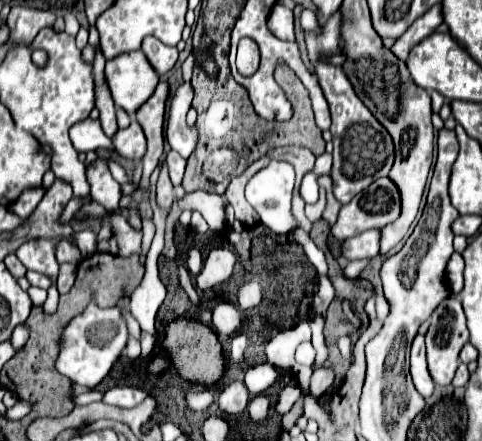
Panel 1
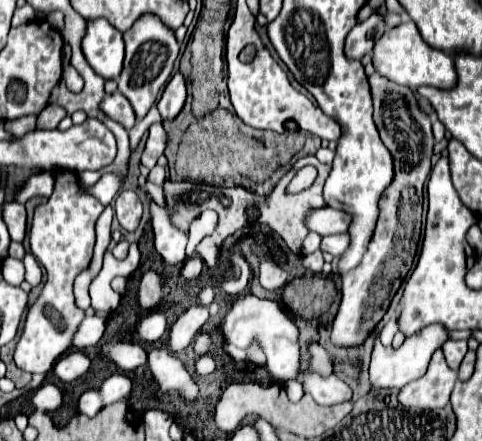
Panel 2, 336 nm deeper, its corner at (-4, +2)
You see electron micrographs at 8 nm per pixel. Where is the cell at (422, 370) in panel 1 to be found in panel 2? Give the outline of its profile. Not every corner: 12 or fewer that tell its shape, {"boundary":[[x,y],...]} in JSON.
{"boundary":[[439,323],[407,337],[399,349],[376,337],[371,389],[401,389],[423,377],[447,341]]}

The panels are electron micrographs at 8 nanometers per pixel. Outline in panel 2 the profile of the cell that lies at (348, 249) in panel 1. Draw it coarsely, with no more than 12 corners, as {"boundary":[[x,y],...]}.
{"boundary":[[329,235],[321,251],[341,257],[349,249],[349,235]]}

